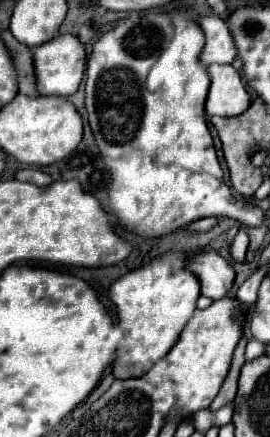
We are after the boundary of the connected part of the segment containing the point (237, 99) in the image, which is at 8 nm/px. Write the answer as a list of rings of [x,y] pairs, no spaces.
[[[214,63],[208,67],[208,75],[212,79],[208,99],[206,99],[206,113],[232,117],[240,115],[250,107],[250,93],[240,77],[240,73],[232,65]]]

